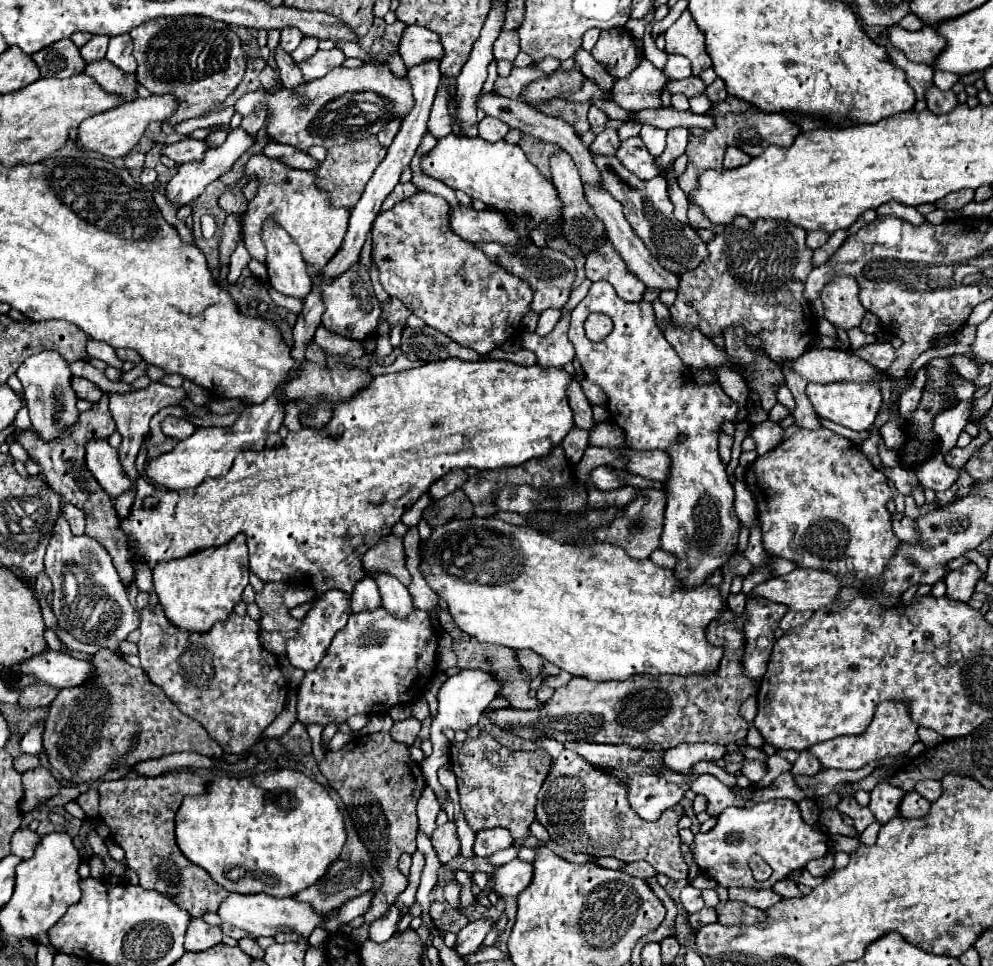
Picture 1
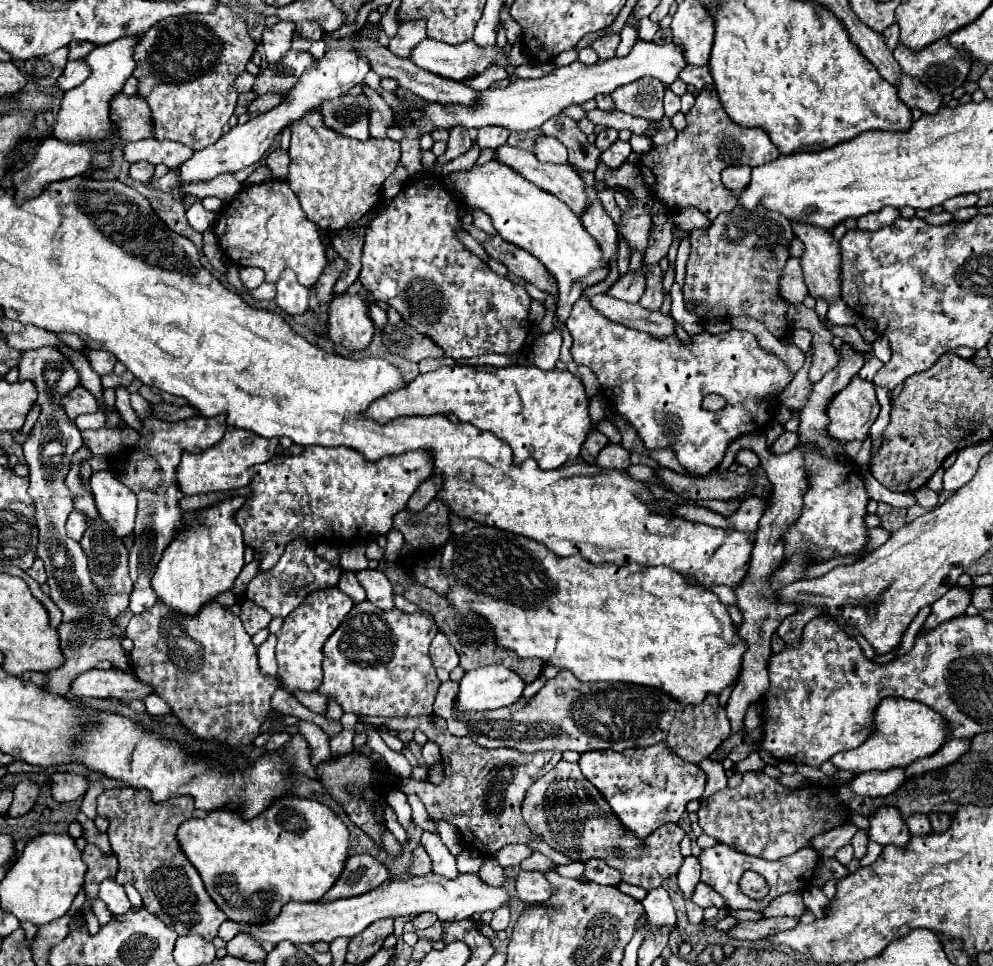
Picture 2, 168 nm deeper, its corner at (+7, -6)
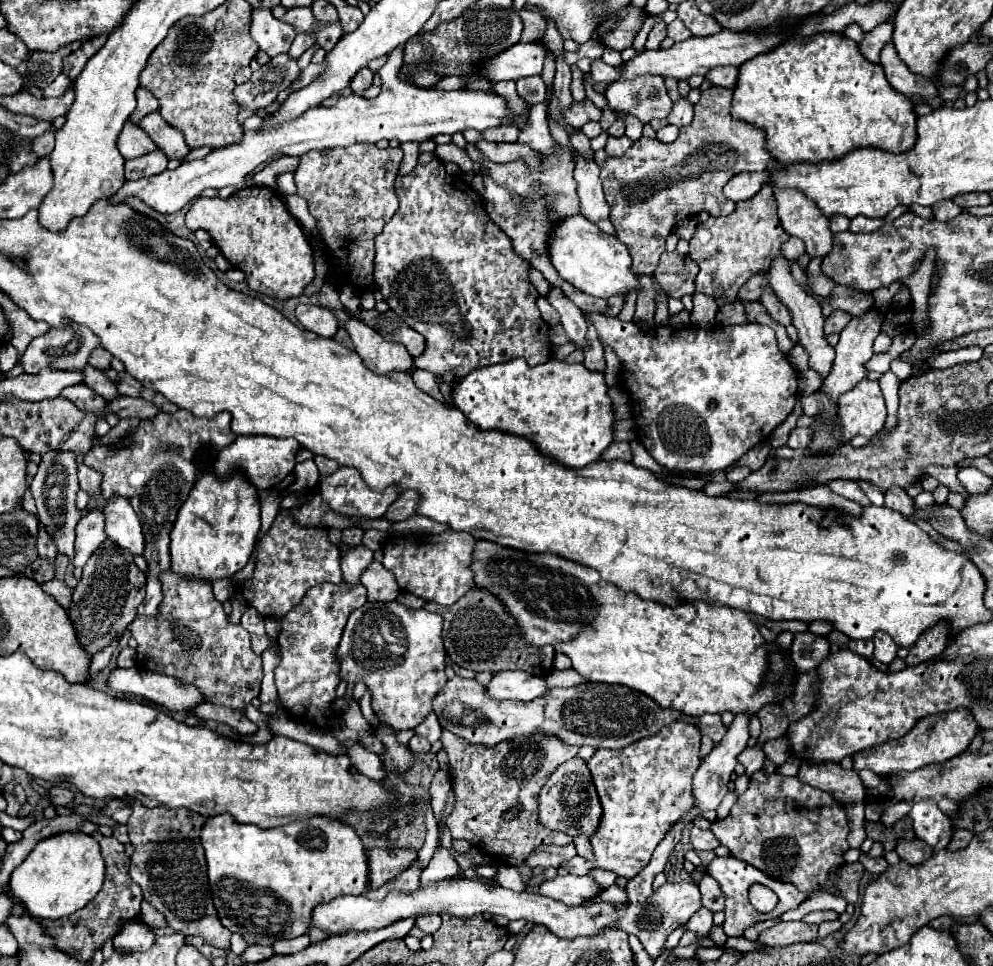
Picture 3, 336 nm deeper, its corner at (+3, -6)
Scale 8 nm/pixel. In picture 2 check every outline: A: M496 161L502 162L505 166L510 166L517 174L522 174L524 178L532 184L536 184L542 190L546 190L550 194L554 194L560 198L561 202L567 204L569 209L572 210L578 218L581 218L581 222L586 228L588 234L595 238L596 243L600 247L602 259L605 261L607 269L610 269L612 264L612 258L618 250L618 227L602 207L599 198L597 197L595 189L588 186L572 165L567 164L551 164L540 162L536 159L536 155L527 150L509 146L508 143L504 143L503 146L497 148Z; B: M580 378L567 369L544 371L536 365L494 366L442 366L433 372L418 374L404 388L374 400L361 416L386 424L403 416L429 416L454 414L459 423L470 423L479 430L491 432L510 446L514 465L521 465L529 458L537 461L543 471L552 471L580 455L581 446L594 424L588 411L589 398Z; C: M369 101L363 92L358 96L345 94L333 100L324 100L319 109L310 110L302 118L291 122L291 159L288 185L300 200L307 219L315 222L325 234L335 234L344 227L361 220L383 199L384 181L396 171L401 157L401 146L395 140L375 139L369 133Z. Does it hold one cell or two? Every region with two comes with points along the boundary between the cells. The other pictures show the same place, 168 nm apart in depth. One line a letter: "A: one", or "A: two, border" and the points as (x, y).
A: two, border (588, 186), (586, 192), (591, 203), (581, 217)
B: one
C: two, border (318, 109), (317, 112), (321, 116), (323, 123), (337, 133), (358, 139), (370, 137)

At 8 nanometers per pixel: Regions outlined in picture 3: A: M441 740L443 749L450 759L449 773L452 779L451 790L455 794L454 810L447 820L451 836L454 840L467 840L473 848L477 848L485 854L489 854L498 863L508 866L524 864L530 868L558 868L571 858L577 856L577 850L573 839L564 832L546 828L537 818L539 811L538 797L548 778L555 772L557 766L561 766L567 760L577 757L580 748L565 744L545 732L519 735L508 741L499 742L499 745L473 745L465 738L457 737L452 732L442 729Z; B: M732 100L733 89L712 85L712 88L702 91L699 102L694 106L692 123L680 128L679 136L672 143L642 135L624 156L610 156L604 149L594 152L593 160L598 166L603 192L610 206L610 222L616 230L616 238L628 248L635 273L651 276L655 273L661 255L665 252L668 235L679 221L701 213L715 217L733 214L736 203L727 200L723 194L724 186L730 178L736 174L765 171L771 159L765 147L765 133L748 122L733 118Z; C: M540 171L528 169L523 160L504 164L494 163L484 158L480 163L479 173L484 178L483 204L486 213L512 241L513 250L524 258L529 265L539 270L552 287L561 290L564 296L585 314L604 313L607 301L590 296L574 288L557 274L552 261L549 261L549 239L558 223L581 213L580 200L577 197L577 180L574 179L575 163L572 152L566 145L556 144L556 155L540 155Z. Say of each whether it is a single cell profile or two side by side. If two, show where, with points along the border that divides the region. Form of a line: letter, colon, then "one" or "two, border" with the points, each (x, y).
A: two, border (572, 843), (564, 845), (539, 845), (528, 855), (525, 863)
B: one
C: one

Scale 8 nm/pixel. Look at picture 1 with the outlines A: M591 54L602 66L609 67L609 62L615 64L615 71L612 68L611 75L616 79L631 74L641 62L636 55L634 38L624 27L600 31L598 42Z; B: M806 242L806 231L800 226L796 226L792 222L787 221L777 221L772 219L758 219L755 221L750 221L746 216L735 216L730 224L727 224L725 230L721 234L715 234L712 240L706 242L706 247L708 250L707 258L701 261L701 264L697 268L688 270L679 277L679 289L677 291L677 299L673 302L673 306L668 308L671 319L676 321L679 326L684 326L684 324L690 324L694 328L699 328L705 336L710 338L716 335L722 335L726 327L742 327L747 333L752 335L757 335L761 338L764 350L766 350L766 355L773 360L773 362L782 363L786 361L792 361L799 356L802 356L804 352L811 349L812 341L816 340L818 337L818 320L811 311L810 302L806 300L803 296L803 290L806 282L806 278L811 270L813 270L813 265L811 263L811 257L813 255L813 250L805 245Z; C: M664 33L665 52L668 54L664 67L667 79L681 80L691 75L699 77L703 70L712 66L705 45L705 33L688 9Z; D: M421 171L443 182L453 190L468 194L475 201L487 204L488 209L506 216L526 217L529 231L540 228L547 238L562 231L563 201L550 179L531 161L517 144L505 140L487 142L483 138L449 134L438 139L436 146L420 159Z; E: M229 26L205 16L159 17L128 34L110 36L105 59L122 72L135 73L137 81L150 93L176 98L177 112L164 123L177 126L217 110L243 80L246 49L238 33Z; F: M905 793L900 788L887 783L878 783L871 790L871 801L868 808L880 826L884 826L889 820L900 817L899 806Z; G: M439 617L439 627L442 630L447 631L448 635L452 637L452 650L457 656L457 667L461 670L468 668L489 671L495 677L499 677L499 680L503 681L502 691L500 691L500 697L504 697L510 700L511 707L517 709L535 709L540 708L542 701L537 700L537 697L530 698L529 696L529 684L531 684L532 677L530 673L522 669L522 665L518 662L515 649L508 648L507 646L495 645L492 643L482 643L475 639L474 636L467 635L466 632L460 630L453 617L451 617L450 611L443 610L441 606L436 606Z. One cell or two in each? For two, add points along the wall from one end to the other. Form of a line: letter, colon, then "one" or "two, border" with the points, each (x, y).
A: one
B: one
C: two, border (668, 54), (677, 53), (684, 55), (690, 61), (693, 74)
D: one
E: two, border (130, 33), (133, 43), (132, 56), (136, 63), (135, 73)
F: one
G: one

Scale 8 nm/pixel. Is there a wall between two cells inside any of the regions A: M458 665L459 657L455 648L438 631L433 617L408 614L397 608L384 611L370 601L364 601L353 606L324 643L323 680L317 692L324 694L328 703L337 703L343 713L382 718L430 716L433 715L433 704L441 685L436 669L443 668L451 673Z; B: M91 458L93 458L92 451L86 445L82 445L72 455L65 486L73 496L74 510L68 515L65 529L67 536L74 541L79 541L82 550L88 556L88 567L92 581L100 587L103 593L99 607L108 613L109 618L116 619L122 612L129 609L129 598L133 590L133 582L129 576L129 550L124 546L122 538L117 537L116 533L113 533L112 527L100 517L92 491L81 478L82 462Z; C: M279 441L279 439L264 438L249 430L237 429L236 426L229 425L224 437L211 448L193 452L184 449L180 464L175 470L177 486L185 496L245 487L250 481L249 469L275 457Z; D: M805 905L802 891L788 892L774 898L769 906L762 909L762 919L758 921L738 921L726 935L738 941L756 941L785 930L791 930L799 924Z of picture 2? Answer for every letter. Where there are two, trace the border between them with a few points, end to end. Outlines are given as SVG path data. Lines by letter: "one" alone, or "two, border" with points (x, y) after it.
A: two, border (439, 631), (428, 646), (428, 655), (431, 662), (437, 668)
B: two, border (74, 510), (80, 511), (86, 520), (86, 529), (79, 541)
C: one
D: two, border (763, 917), (794, 916), (798, 918)

